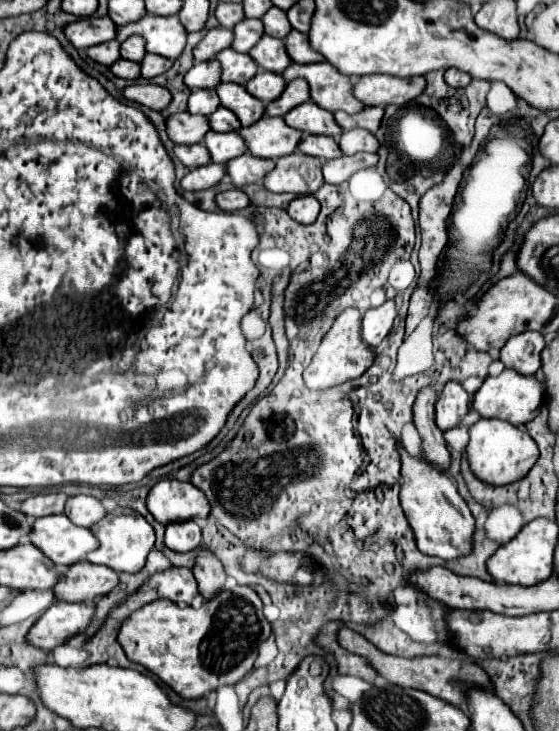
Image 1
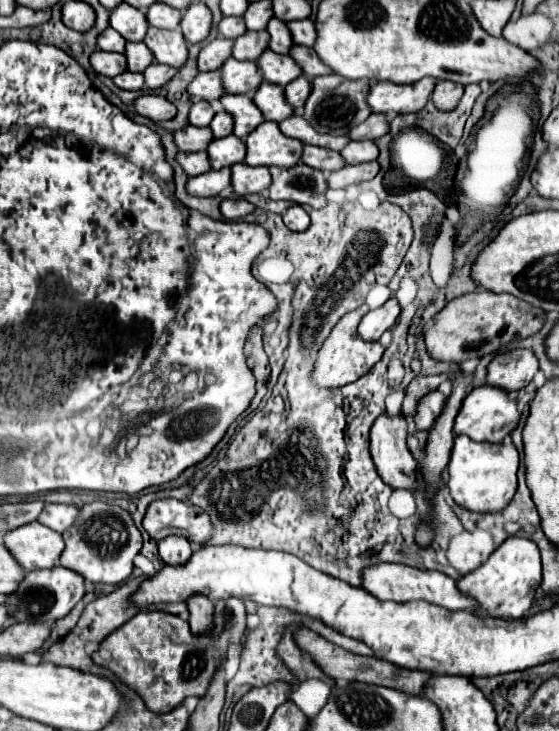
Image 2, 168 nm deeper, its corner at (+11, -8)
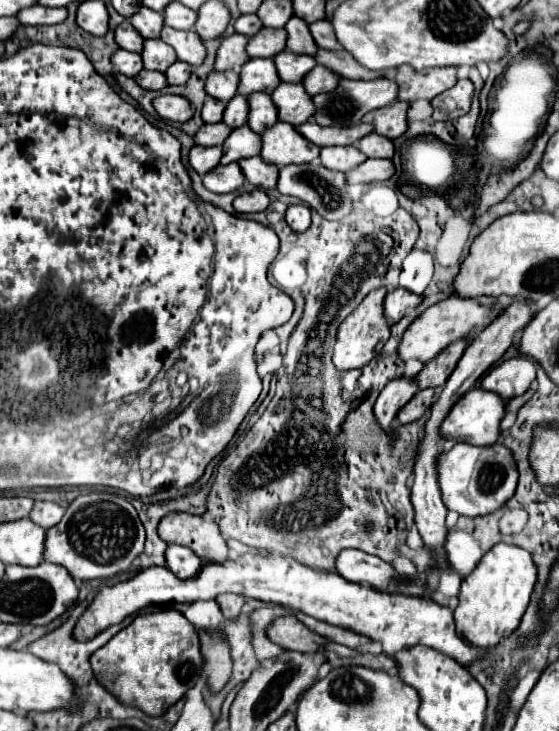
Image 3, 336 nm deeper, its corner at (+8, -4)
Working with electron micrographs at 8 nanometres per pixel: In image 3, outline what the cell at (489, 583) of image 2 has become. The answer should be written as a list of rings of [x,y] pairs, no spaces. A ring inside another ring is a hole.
[[[495,544],[479,566],[461,582],[459,606],[455,608],[457,632],[479,648],[497,646],[507,634],[515,632],[533,594],[537,582],[537,566],[531,552],[515,544]]]

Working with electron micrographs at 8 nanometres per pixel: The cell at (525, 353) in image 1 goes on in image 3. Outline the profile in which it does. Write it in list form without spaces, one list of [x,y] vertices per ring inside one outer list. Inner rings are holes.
[[[527,356],[511,358],[489,370],[481,382],[485,390],[497,392],[501,398],[509,400],[513,396],[521,396],[531,382],[535,380],[535,362]]]

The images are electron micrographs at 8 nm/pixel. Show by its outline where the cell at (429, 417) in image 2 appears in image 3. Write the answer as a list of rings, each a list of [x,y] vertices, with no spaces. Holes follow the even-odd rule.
[[[427,388],[427,390],[419,390],[397,414],[397,420],[401,424],[411,424],[415,420],[419,420],[421,416],[425,416],[425,412],[431,408],[431,402],[433,402],[433,394],[435,390],[433,388]]]

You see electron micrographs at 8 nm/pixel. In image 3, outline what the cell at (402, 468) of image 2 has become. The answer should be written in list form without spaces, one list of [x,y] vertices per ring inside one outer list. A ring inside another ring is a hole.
[[[397,378],[397,380],[391,380],[379,394],[375,402],[375,418],[377,418],[377,424],[389,434],[389,438],[393,438],[391,422],[395,420],[399,410],[409,402],[409,398],[415,396],[417,390],[419,388],[413,380]]]

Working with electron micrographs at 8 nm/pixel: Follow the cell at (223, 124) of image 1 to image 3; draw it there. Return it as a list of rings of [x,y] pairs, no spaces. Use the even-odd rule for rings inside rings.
[[[237,94],[227,102],[227,108],[225,108],[225,114],[223,114],[223,124],[231,126],[231,128],[239,128],[247,122],[247,112],[249,112],[247,98]]]

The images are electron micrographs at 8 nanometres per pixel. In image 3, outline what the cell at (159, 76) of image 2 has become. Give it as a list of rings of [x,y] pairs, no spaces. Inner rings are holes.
[[[173,62],[169,68],[167,68],[167,72],[165,72],[165,78],[167,78],[167,82],[169,84],[185,84],[187,82],[187,78],[189,78],[189,74],[191,74],[191,66],[189,64],[185,64],[185,62]]]

